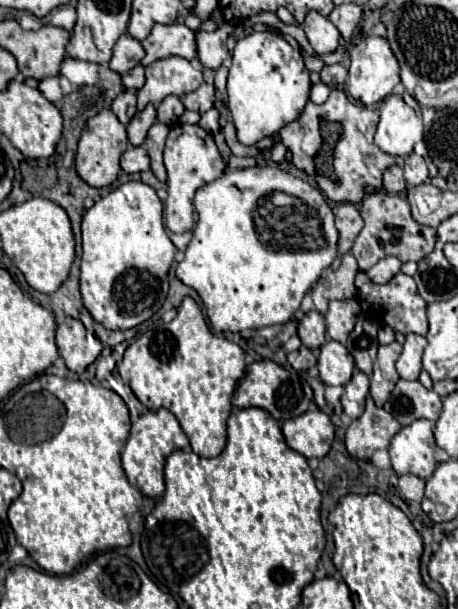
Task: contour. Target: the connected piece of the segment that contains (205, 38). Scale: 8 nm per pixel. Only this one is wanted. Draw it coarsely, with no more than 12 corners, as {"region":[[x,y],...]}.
{"region":[[231,25],[195,31],[197,57],[209,69],[229,57]]}

